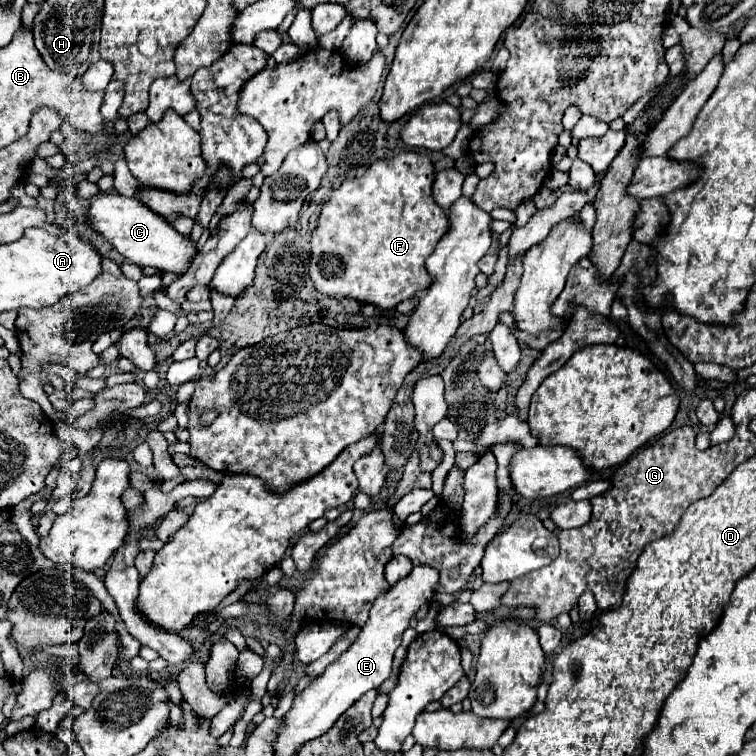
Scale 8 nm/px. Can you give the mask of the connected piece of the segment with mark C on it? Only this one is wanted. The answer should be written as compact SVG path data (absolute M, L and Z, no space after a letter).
M117 192L95 194L87 210L87 222L91 230L99 232L125 260L139 266L181 274L197 254L195 244L189 238L183 238L167 220L147 210L147 206L143 206L137 198L127 198Z

